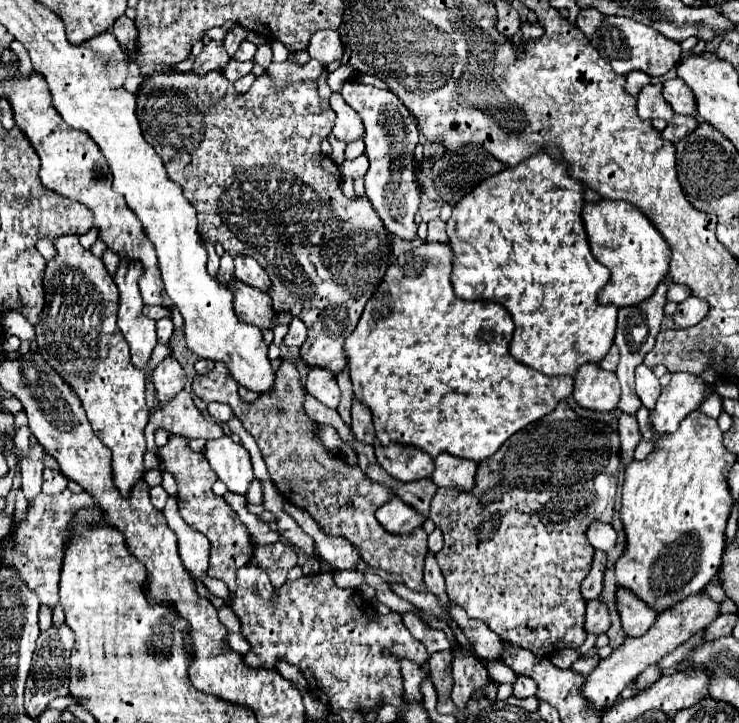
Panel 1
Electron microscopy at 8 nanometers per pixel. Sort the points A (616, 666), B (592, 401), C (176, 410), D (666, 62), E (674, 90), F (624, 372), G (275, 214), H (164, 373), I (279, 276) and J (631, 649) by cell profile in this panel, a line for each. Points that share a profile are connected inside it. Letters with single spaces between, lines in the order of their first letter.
A J
B
C
D
E
F
G I
H

